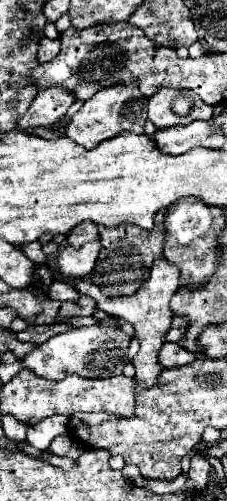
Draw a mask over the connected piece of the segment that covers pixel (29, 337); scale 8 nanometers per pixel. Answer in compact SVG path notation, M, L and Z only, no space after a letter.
M58 323L58 325L34 325L34 327L28 327L26 331L20 331L16 333L20 341L34 341L34 343L44 343L48 341L50 337L54 337L56 333L62 333L62 331L68 331L72 329L72 325L68 323Z

